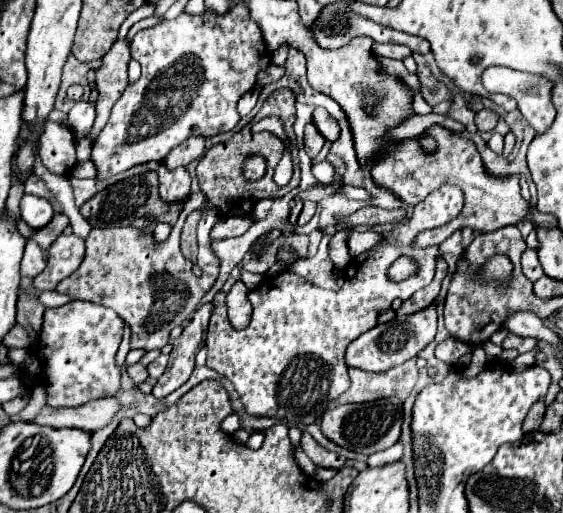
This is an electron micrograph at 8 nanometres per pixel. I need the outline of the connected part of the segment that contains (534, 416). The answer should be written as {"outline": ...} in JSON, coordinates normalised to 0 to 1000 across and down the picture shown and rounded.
{"outline":[[[956,782],[952,789],[945,789],[945,797],[938,801],[934,821],[931,821],[931,840],[934,840],[934,844],[956,840],[956,836],[959,836],[959,825],[963,825],[963,817],[966,817],[966,805],[970,805],[966,782]]]}

